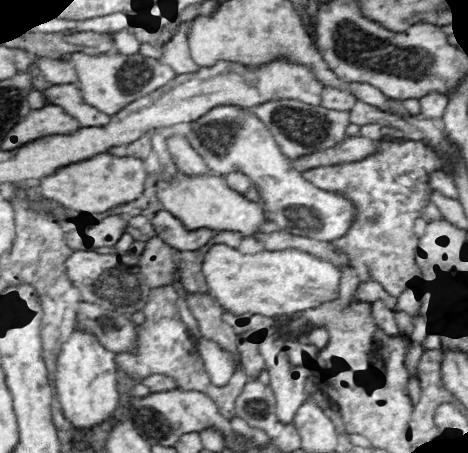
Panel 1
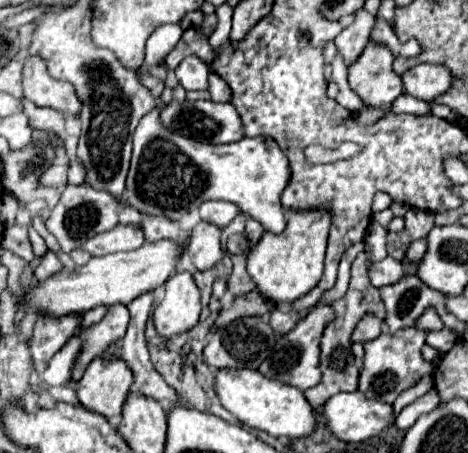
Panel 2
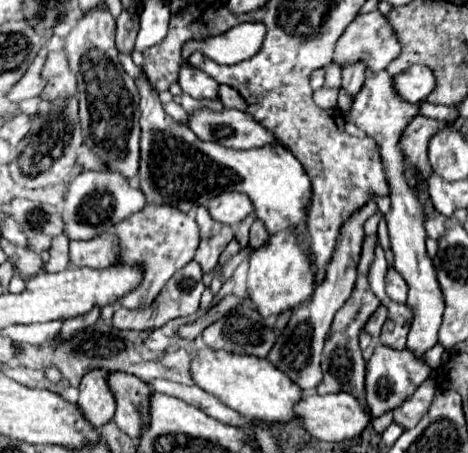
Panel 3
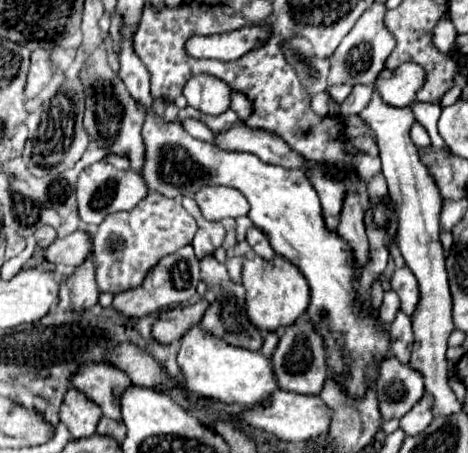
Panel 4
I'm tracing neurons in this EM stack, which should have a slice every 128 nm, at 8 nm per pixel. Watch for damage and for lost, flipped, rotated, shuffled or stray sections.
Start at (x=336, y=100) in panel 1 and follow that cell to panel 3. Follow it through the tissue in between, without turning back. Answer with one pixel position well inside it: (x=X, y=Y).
(x=155, y=17)

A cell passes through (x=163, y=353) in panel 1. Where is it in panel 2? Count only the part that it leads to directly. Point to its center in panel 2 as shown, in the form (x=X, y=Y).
(x=340, y=375)

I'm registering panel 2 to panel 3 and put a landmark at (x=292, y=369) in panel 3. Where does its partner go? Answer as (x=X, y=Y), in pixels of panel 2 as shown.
(x=290, y=373)

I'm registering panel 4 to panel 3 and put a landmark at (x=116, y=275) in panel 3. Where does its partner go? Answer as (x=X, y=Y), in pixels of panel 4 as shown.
(x=110, y=266)

